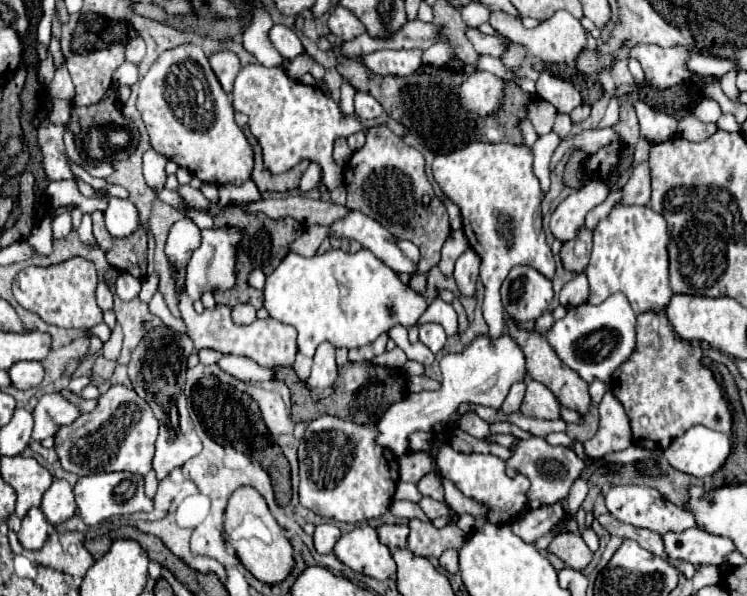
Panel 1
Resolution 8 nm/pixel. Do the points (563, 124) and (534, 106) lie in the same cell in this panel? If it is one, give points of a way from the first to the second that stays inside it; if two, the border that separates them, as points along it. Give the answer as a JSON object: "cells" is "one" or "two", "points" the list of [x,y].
{"cells":"two","points":[[552,131],[558,113]]}

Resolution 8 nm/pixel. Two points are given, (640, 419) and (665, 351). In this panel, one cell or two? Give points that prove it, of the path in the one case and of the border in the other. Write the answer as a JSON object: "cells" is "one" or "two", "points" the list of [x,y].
{"cells":"one","points":[[635,417],[642,407]]}

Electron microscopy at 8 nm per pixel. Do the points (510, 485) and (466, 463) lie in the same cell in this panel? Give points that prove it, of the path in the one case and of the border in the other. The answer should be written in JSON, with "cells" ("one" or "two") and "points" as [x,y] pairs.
{"cells":"one","points":[[490,467]]}

